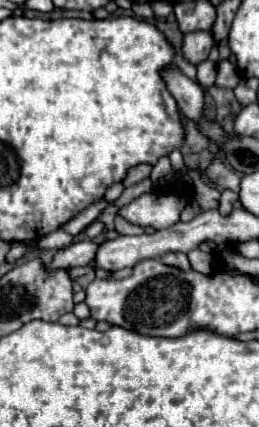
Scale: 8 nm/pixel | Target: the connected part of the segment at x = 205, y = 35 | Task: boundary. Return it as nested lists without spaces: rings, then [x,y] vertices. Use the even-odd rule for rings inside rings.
[[[210,31],[186,33],[184,41],[182,41],[182,55],[192,65],[198,65],[198,63],[202,63],[202,61],[208,59],[212,43],[214,43],[214,39],[212,39]]]

